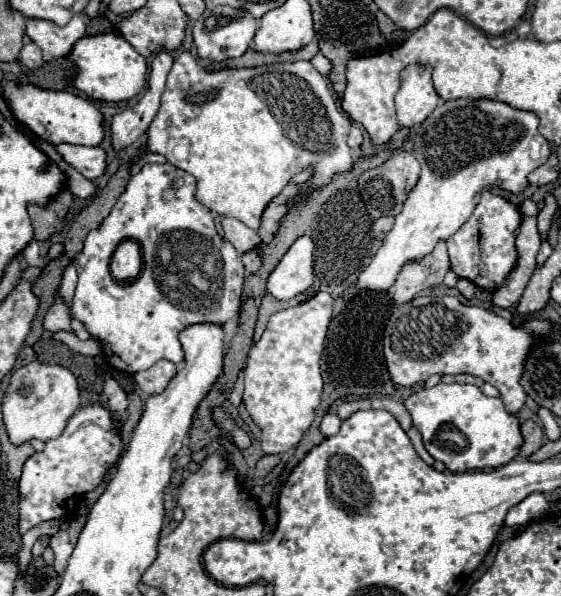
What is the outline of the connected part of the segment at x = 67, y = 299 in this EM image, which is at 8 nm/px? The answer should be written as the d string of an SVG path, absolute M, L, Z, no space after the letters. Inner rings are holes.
M68 265L68 269L64 271L64 279L62 279L62 285L60 285L60 297L62 301L70 307L72 305L72 295L74 295L74 287L76 287L76 281L78 281L78 275L76 275L76 267L74 265Z

